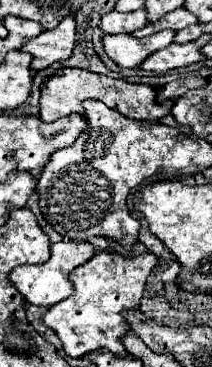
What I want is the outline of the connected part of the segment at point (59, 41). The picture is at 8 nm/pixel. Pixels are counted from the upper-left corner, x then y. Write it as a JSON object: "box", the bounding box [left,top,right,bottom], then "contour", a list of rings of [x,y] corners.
{"box":[22,16,76,70],"contour":[[[66,16],[54,30],[46,30],[34,40],[26,42],[22,50],[34,56],[32,70],[42,70],[54,62],[70,58],[74,50],[74,30],[76,30],[74,18]]]}

